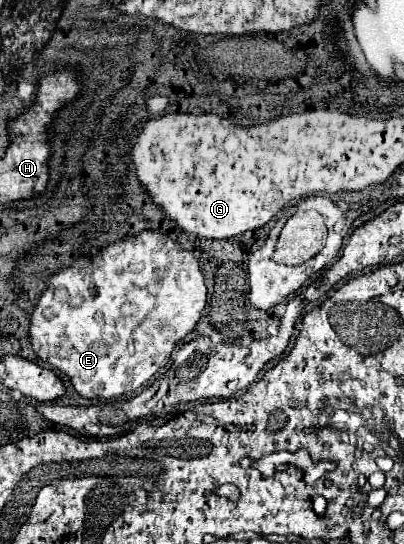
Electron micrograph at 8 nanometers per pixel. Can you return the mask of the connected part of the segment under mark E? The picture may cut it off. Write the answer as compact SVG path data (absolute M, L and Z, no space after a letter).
M140 231L138 235L128 235L126 239L108 245L102 253L98 253L96 257L82 257L76 263L72 263L70 267L62 269L60 273L52 275L48 289L40 295L40 301L32 313L32 325L30 325L30 341L32 341L32 349L34 353L46 361L48 365L52 365L54 369L66 373L74 385L74 389L88 399L114 399L114 397L122 397L122 395L130 395L140 391L170 359L174 347L188 335L194 331L196 323L202 317L206 305L206 285L204 285L204 277L200 271L198 261L194 259L194 255L186 249L182 249L174 239L158 233L158 231Z

